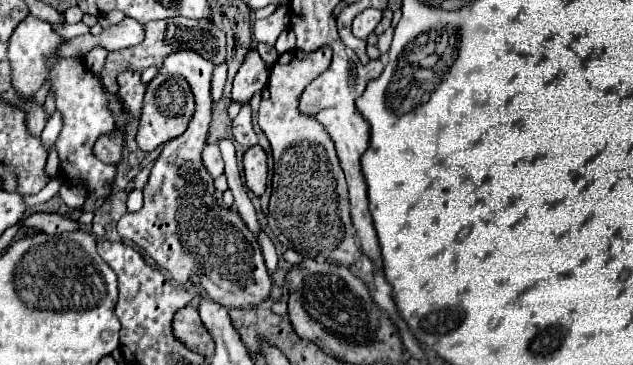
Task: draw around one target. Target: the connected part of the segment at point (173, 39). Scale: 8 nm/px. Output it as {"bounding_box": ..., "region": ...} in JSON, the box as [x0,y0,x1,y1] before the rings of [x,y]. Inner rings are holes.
{"bounding_box":[100,17,226,95],"region":[[[170,17],[170,19],[160,19],[160,21],[150,21],[146,23],[146,37],[142,43],[134,45],[134,47],[126,47],[126,49],[118,49],[118,51],[110,51],[106,65],[100,73],[100,79],[106,87],[106,91],[110,95],[118,93],[118,73],[124,73],[126,69],[134,69],[134,71],[144,71],[148,67],[158,67],[162,71],[162,61],[166,59],[166,55],[182,51],[182,49],[190,49],[194,53],[200,53],[202,57],[206,57],[208,61],[212,61],[214,65],[226,63],[226,37],[224,31],[220,31],[210,19],[202,19],[202,21],[194,21],[194,19],[186,19],[186,17]]]}

